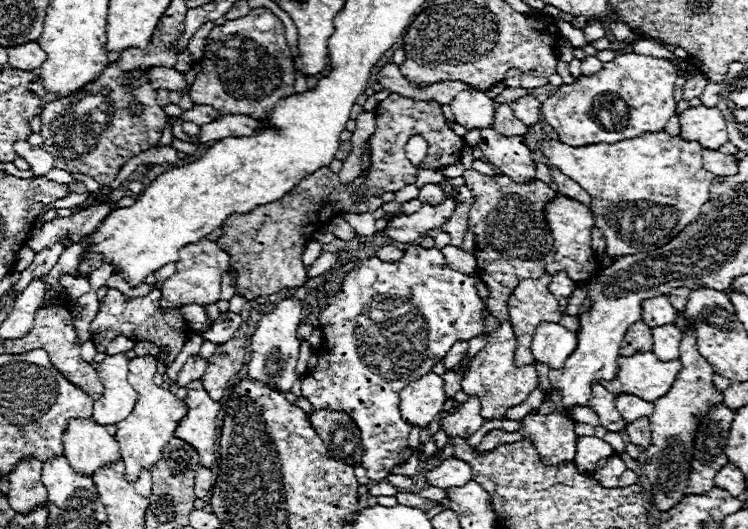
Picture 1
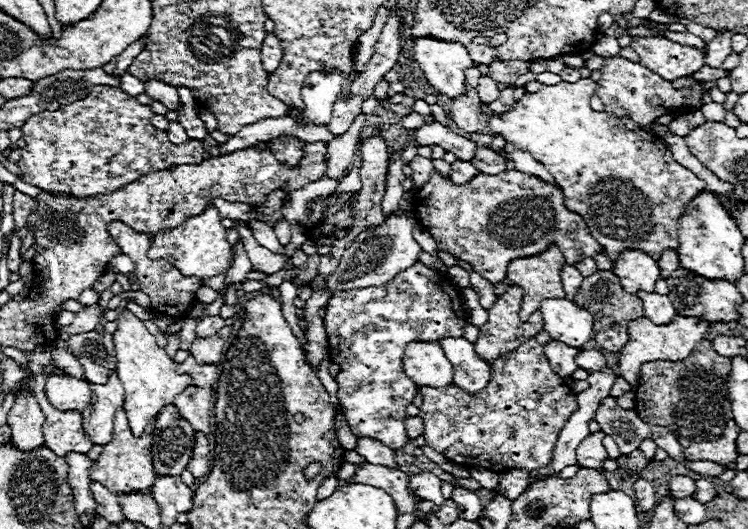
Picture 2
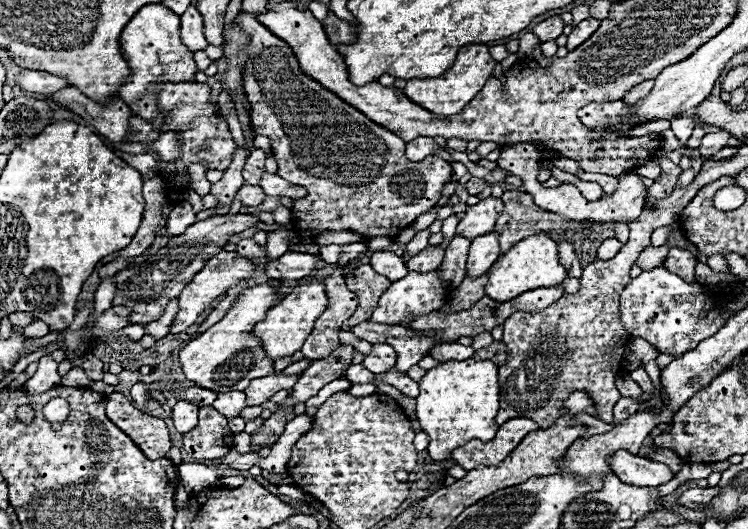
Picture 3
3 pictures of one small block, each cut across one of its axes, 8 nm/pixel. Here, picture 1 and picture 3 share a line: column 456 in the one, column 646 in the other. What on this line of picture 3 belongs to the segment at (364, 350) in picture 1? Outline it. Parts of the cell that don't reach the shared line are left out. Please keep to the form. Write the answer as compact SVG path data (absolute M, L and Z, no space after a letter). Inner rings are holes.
M664 266L642 272L634 278L620 296L620 312L624 328L648 344L658 348L662 354L682 356L692 350L700 340L712 336L732 312L726 312L726 293L718 293L721 298L710 298L709 288L698 283L684 282L680 276L668 272ZM712 300L719 300L712 307Z

